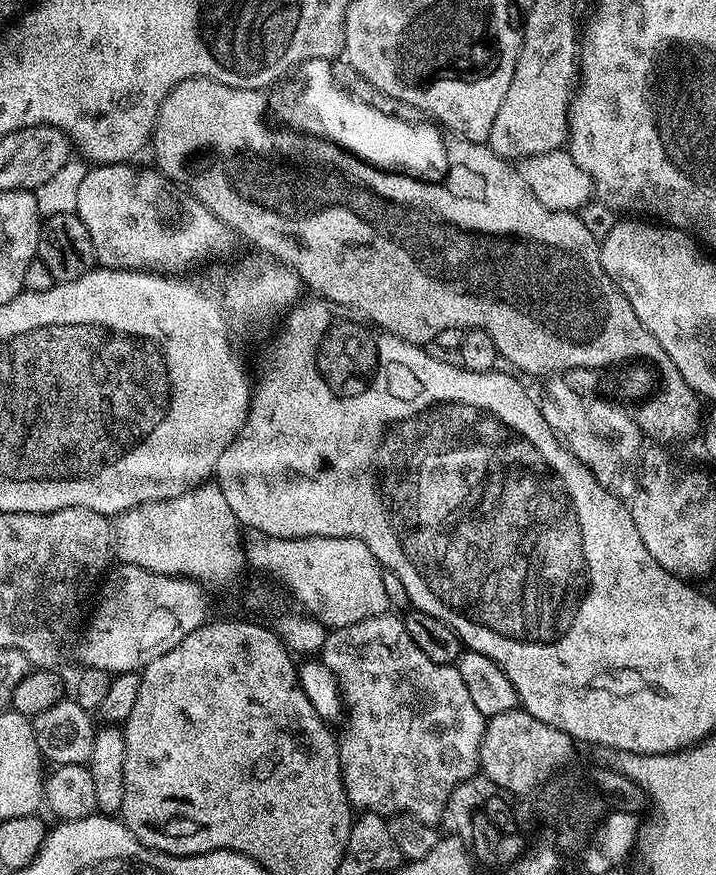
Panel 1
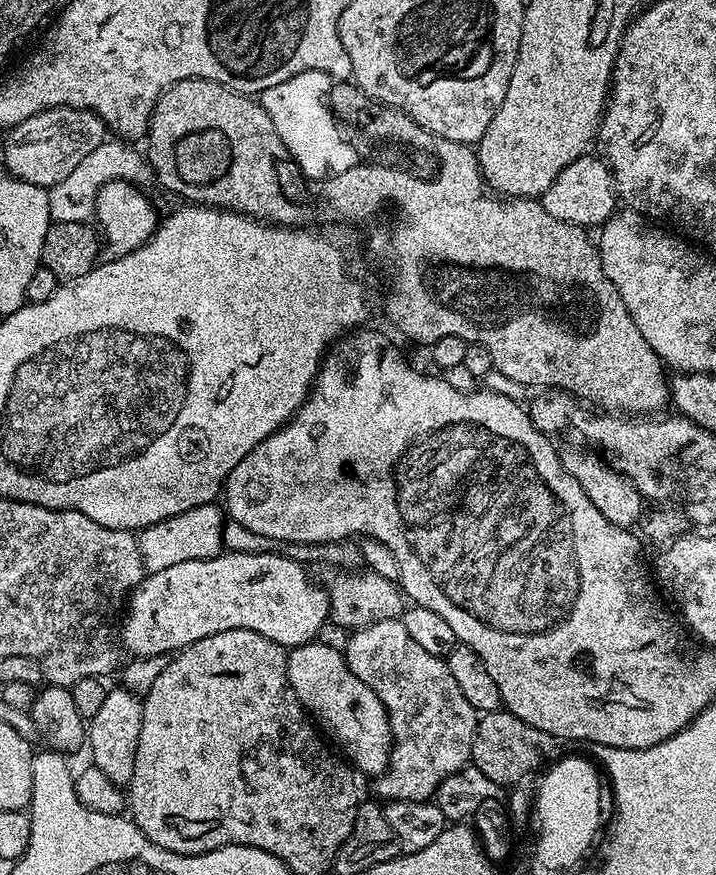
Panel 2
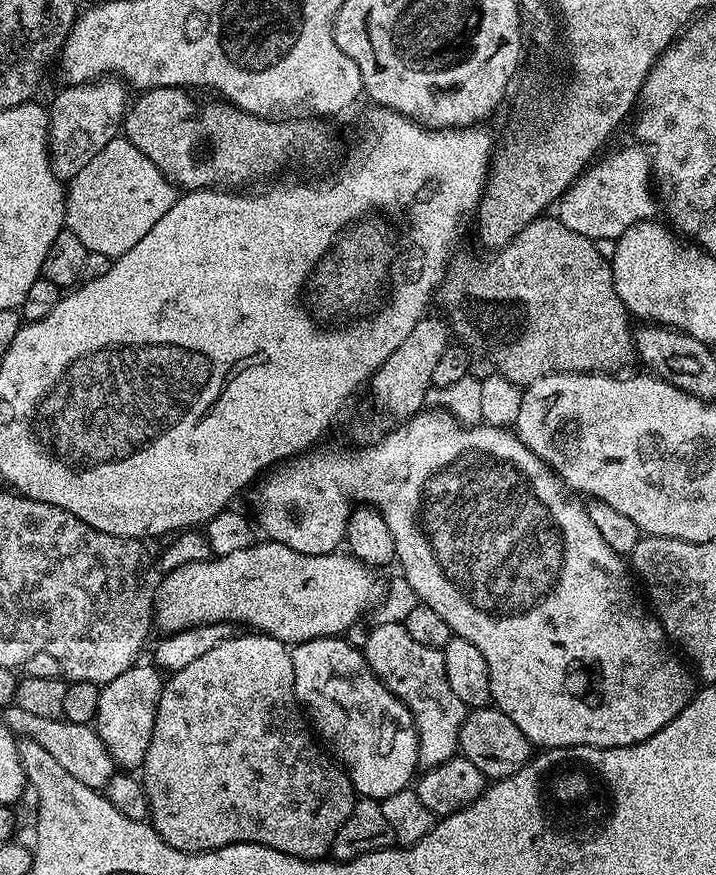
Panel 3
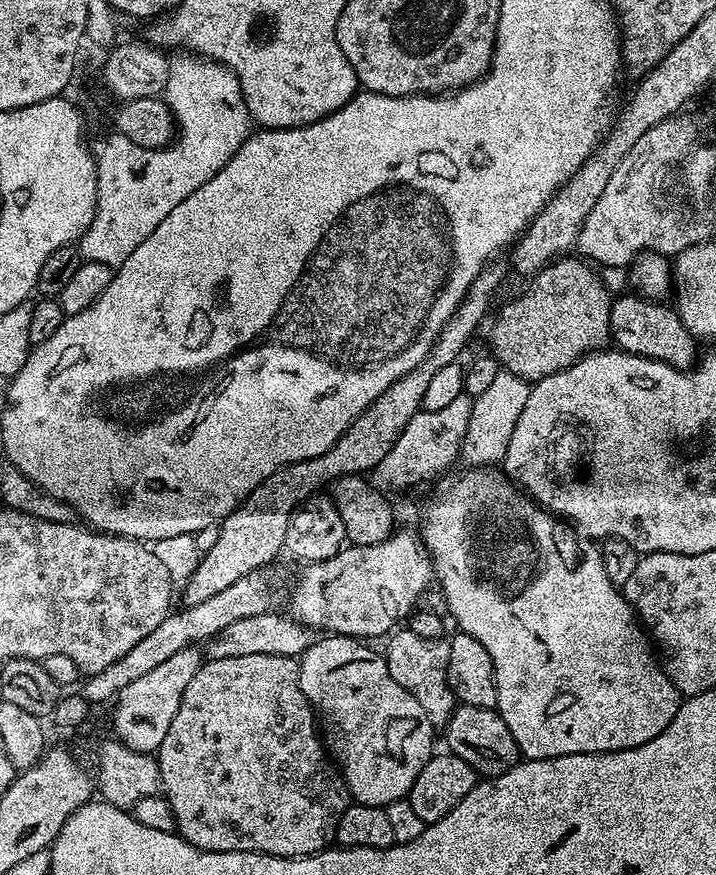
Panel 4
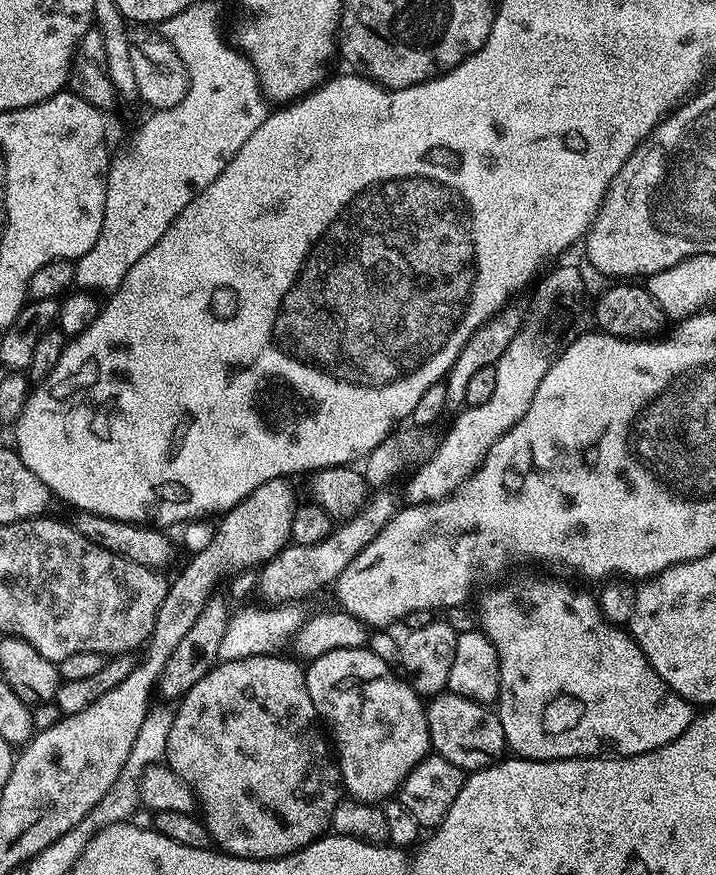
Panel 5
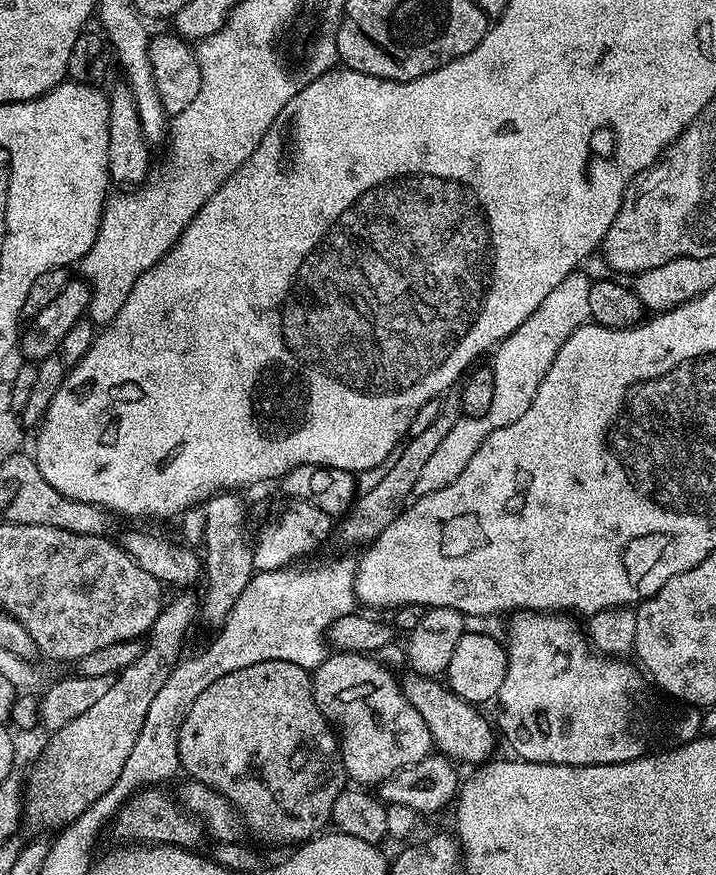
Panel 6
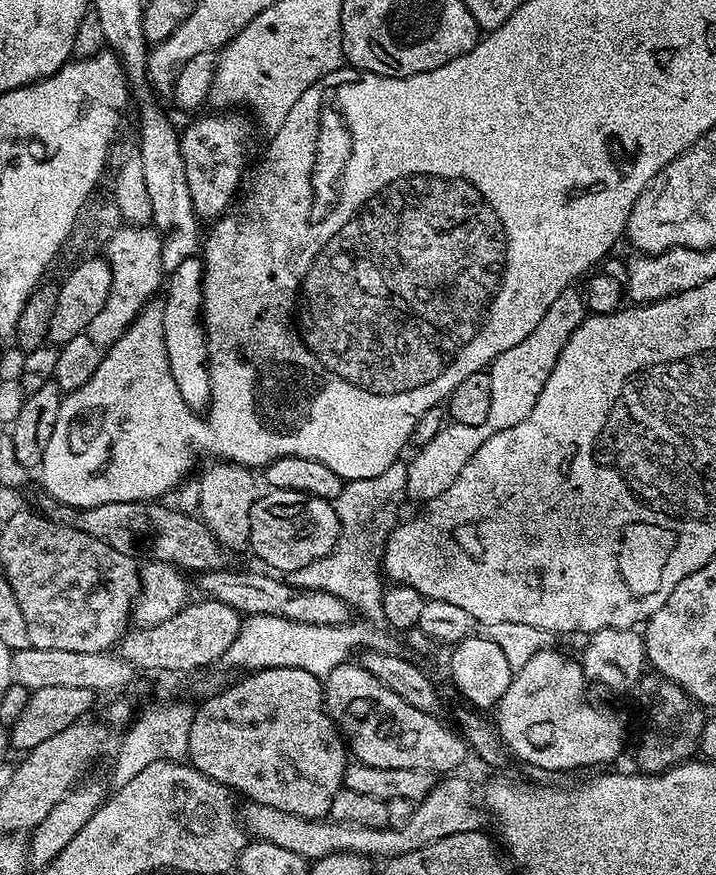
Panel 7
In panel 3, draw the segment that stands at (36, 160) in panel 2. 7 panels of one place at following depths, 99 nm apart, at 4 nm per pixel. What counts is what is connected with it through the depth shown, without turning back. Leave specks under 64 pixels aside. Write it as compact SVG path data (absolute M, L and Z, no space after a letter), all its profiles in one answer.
M106 76L91 84L68 84L53 98L48 117L48 155L57 176L76 176L106 142L117 139L130 104L127 91L123 80Z

